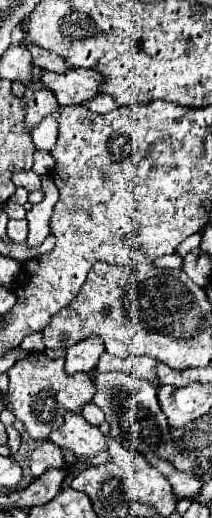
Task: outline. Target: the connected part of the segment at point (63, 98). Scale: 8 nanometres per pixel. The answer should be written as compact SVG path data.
M68 69L66 73L40 71L40 85L56 95L60 107L80 105L98 95L98 83L102 75L90 69Z

